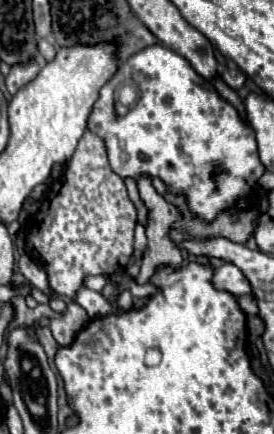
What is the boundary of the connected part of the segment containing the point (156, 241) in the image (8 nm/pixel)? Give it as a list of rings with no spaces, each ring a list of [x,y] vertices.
[[[141,176],[137,180],[137,186],[139,186],[139,196],[141,196],[141,200],[143,200],[145,208],[147,208],[147,224],[145,224],[147,250],[143,254],[143,266],[141,266],[141,274],[139,274],[137,282],[139,284],[147,284],[149,278],[151,278],[151,274],[155,272],[155,266],[159,266],[159,264],[171,264],[171,266],[179,268],[183,264],[183,258],[181,258],[183,252],[181,252],[179,244],[173,242],[171,236],[169,236],[171,230],[173,230],[173,224],[179,220],[179,210],[177,210],[177,206],[169,204],[161,194],[157,194],[157,190],[151,184],[151,178],[149,176]]]

